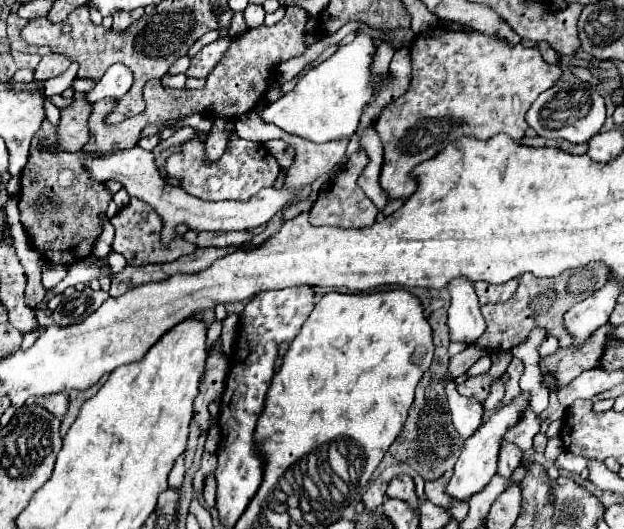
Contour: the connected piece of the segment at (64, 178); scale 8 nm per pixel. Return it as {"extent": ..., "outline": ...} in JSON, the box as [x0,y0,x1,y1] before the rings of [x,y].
{"extent":[19,120,111,266],"outline":[[[44,120],[31,141],[29,160],[25,168],[21,170],[21,192],[19,192],[19,214],[25,234],[29,236],[29,244],[43,256],[47,264],[63,264],[71,266],[87,256],[93,254],[95,240],[101,236],[103,224],[101,214],[105,214],[107,204],[111,200],[111,192],[105,188],[105,184],[93,180],[89,172],[85,172],[85,166],[81,164],[81,158],[71,152],[41,152],[41,142],[51,145],[57,140],[56,128],[48,120]]]}

